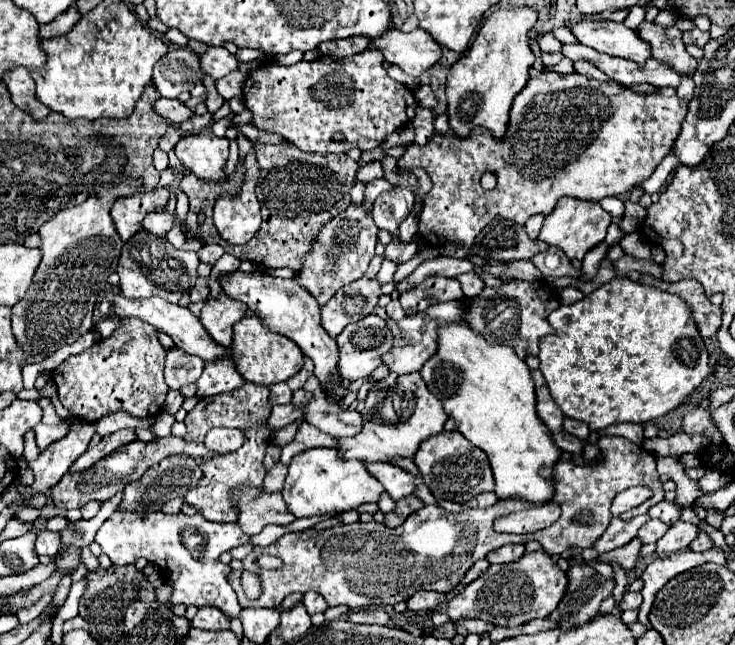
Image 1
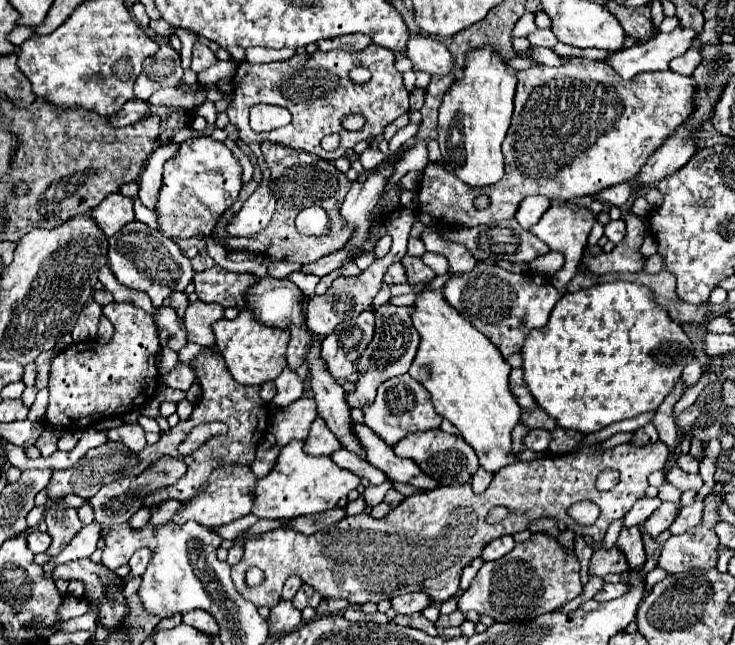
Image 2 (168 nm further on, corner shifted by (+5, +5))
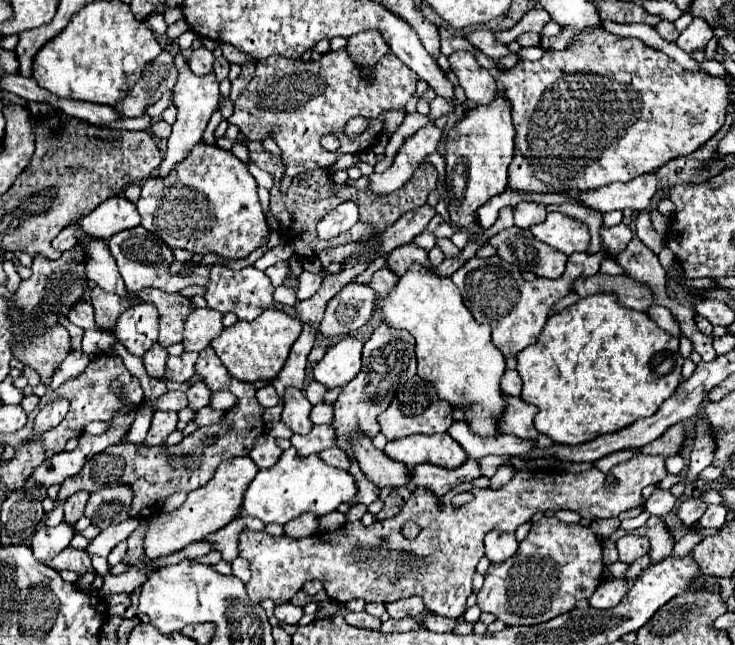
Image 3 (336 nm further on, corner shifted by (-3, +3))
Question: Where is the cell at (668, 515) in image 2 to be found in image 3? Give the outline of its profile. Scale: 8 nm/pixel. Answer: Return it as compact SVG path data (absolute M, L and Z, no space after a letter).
M690 498L690 500L684 500L678 508L678 520L684 524L684 526L694 526L696 520L700 520L700 516L704 514L704 508L706 508L706 502L700 500L700 498Z

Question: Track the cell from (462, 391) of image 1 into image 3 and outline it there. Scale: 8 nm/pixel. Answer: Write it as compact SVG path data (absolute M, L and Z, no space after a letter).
M414 264L400 276L396 288L380 300L384 322L392 328L404 328L416 338L418 376L430 382L440 400L464 410L468 428L482 438L502 436L498 418L506 402L500 380L506 372L504 354L492 344L490 328L478 324L462 302L458 288L450 278L438 278L432 270Z

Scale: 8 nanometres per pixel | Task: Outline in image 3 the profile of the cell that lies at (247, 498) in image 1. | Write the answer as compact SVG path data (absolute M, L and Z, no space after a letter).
M248 456L224 460L218 466L214 478L200 490L192 490L188 494L186 502L176 512L172 512L172 514L160 512L150 518L150 526L148 526L148 532L144 538L146 556L152 560L152 558L174 554L174 552L182 550L184 546L188 546L190 542L204 540L208 534L228 526L234 518L238 518L242 514L244 492L250 486L250 482L254 480L256 472L258 472L258 468L252 462L252 458L248 458Z

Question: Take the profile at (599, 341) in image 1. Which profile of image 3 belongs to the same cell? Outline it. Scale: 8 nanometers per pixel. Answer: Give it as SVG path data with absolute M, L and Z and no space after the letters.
M614 292L586 296L550 316L540 340L516 356L516 370L524 380L520 398L538 408L534 426L542 434L566 446L584 444L602 434L622 430L640 418L652 416L664 400L672 396L682 382L680 372L684 366L678 346L680 340L676 336L662 330L646 312L624 308Z

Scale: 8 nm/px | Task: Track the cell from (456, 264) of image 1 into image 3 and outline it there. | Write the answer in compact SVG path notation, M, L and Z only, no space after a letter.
M382 268L382 270L378 270L378 272L372 276L370 286L378 292L378 296L386 296L386 294L396 286L396 282L398 282L396 272L392 272L392 270L388 270L388 268Z

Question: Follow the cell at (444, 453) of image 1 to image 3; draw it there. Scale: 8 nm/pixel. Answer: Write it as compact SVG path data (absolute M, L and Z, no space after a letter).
M416 434L416 436L406 436L394 442L388 442L384 448L386 456L392 460L398 460L406 464L408 468L414 468L416 464L430 462L434 466L442 468L460 468L468 460L468 454L452 436L444 434Z

